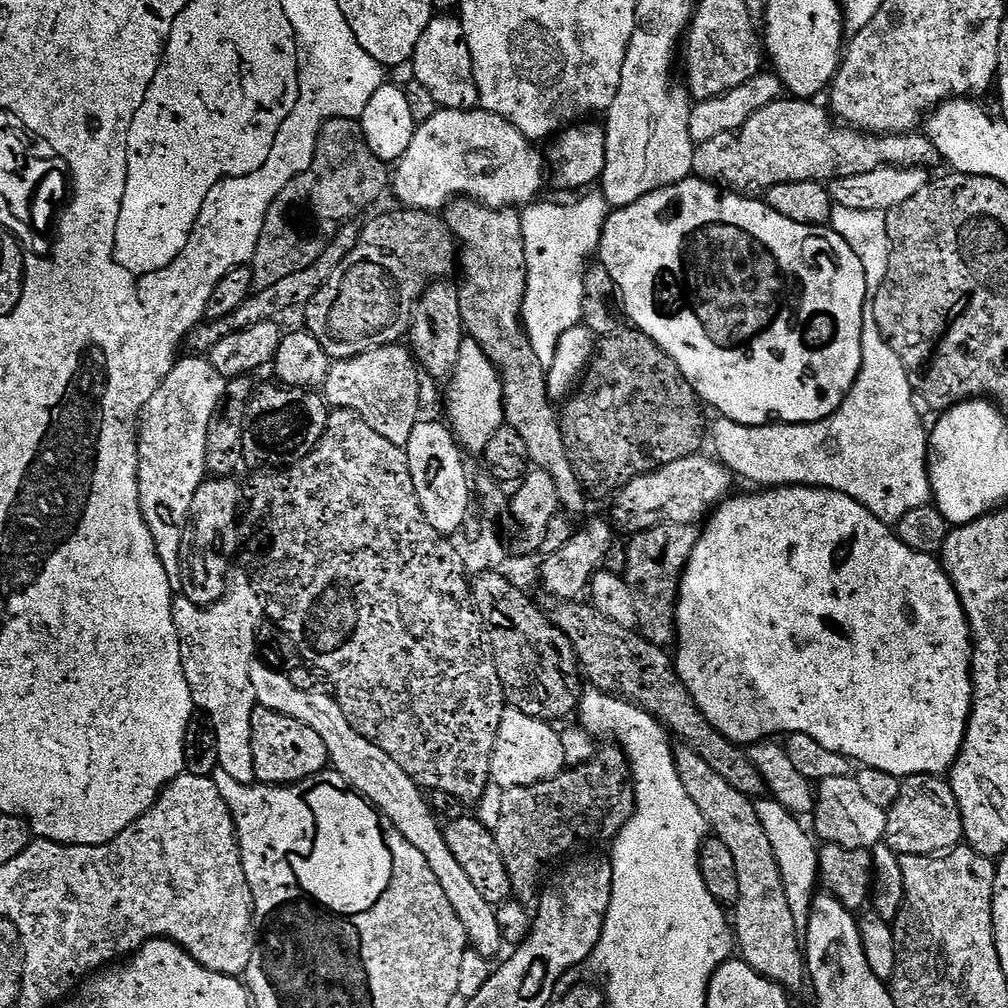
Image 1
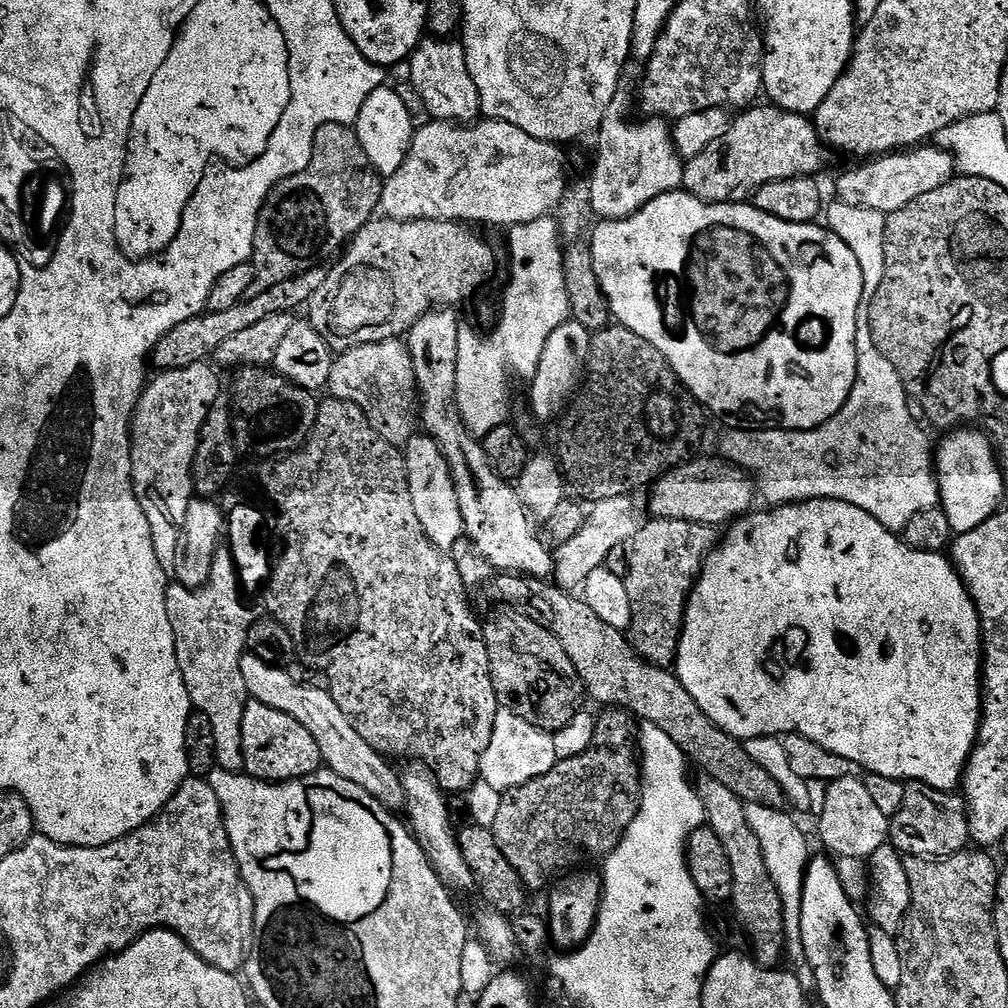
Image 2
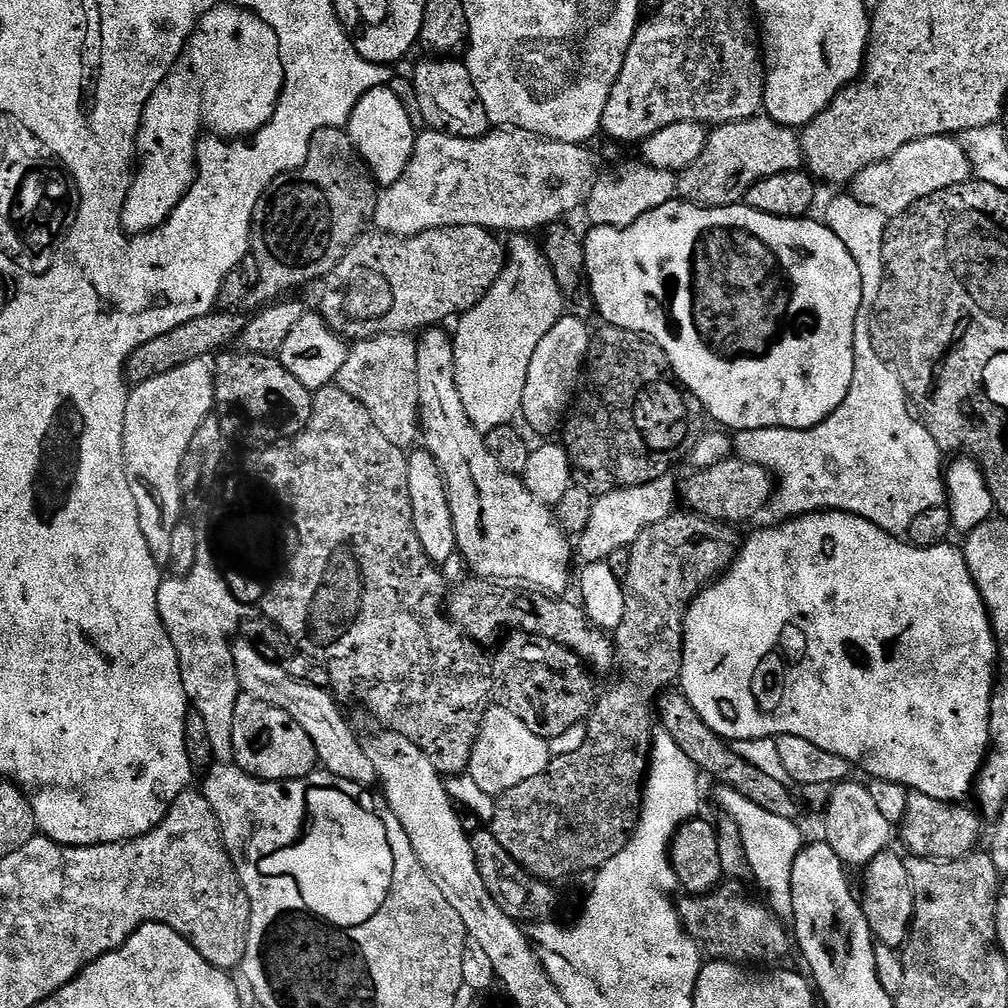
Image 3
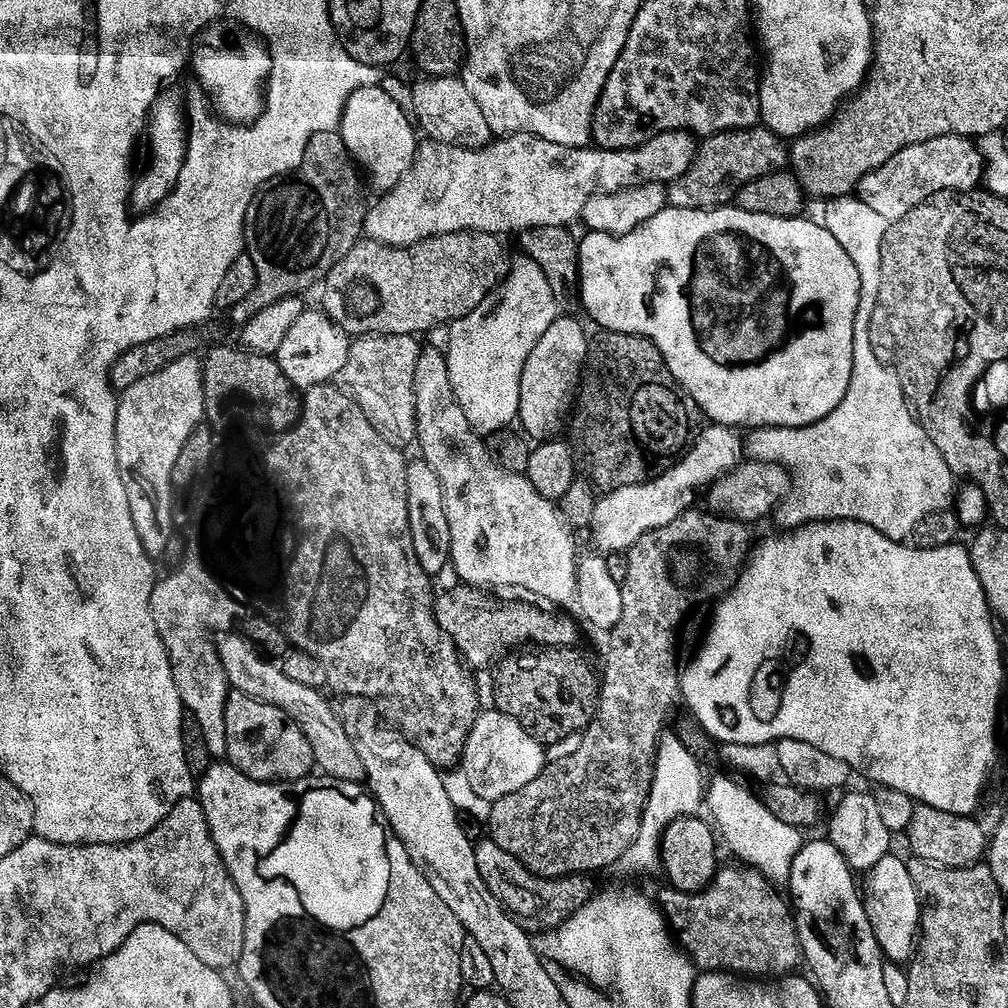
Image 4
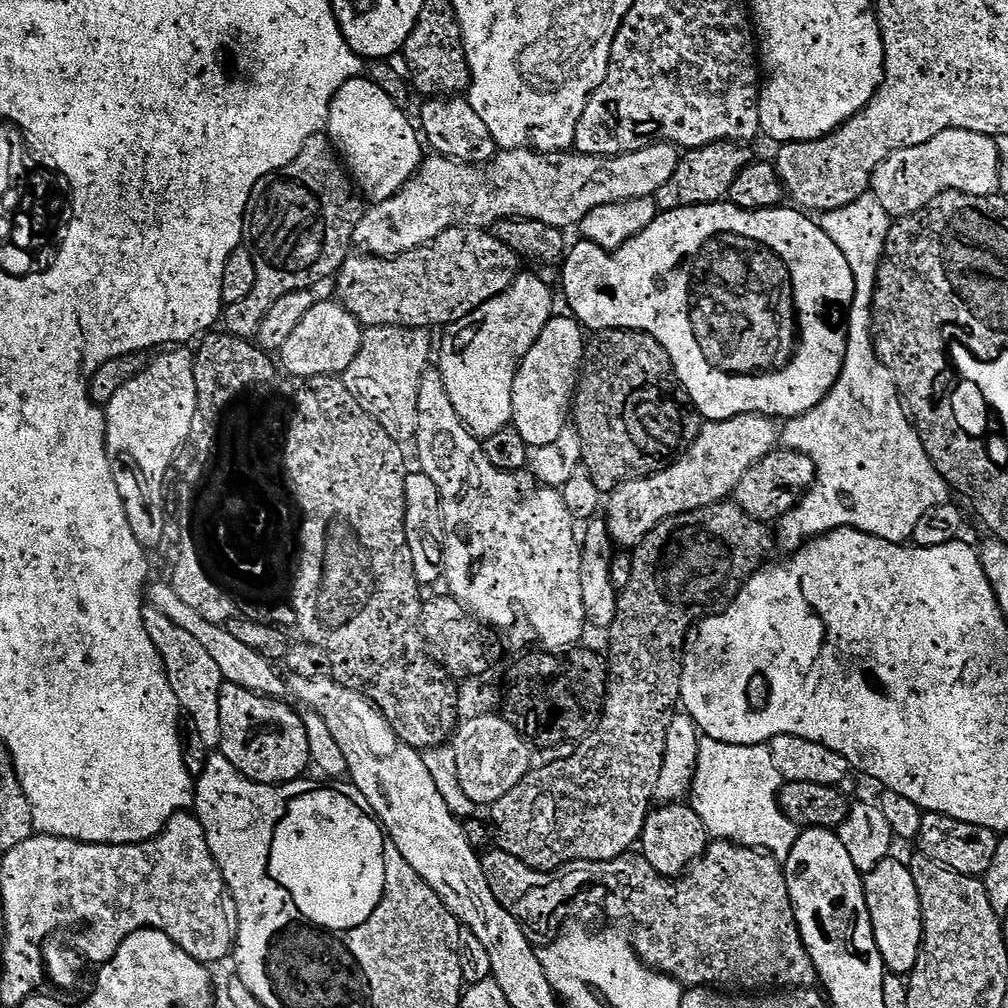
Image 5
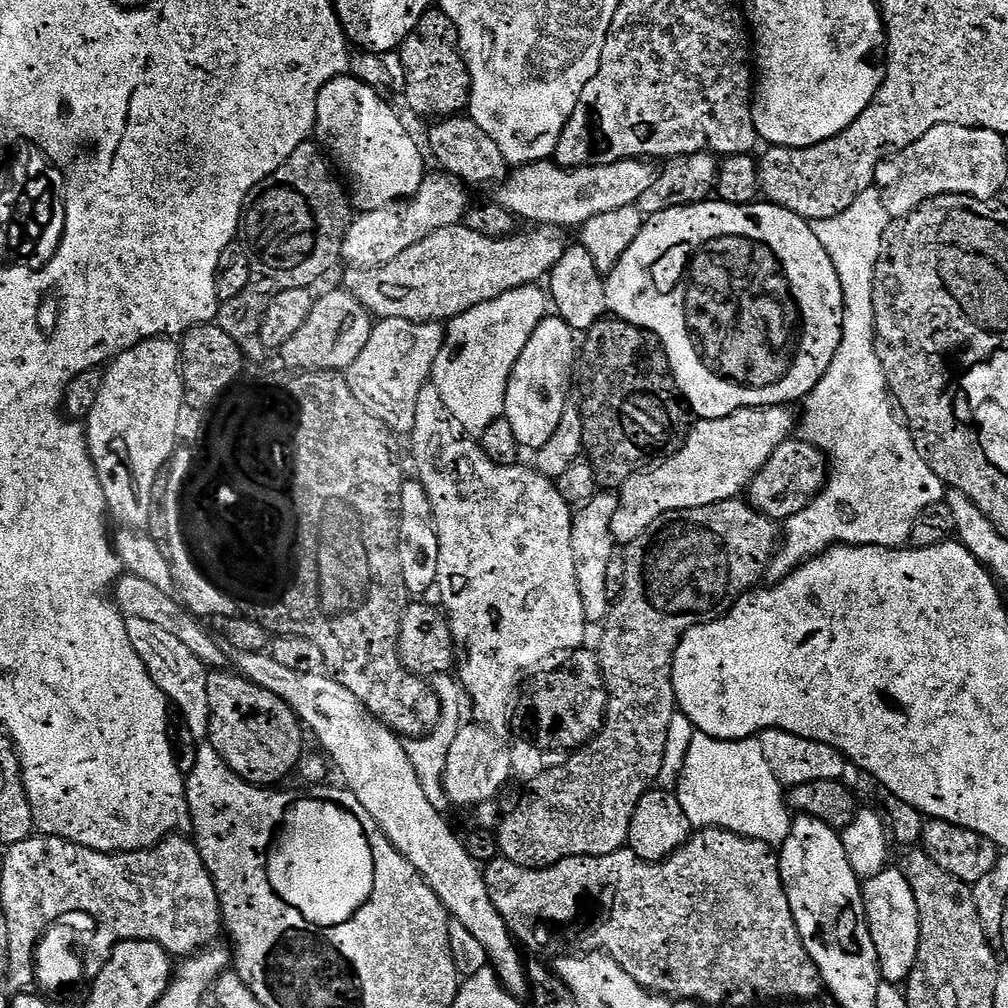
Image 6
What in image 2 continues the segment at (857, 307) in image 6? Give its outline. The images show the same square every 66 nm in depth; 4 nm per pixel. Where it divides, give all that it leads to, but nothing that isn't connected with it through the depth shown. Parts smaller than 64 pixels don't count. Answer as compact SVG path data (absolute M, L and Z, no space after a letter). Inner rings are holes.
M832 202L826 208L826 227L838 238L842 238L842 242L846 242L846 246L850 246L854 258L858 258L858 266L862 266L862 278L864 279L864 289L862 290L861 308L858 310L858 326L856 327L856 357L858 358L858 370L856 371L856 381L850 390L850 394L846 398L846 402L842 406L842 410L838 410L838 414L834 414L834 418L830 418L822 426L811 428L810 430L802 430L794 432L786 428L766 428L763 430L728 430L725 431L724 441L721 442L720 448L723 459L729 464L736 464L742 471L748 473L752 477L757 489L759 499L765 500L765 505L779 506L781 504L796 504L800 500L837 500L838 502L850 502L850 506L858 506L858 510L866 510L866 514L870 514L870 518L878 518L878 522L882 522L882 526L886 526L886 530L897 534L903 533L906 522L910 522L910 518L914 518L914 514L918 514L921 510L930 510L937 507L940 502L940 487L936 481L936 469L934 467L934 444L928 441L926 433L920 429L921 421L912 417L914 413L913 405L910 403L910 397L907 390L904 389L902 378L898 374L898 370L890 361L884 357L882 350L878 350L878 346L872 341L872 331L870 330L870 322L868 321L868 310L870 302L874 298L874 294L878 294L878 286L882 286L882 278L886 274L886 250L884 249L884 239L886 238L886 222L887 215L878 210L866 210L866 206L846 206L839 202Z

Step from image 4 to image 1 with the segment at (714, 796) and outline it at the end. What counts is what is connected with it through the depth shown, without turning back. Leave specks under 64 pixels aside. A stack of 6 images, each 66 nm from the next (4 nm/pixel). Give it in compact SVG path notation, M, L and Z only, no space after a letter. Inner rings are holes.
M760 798L755 801L755 812L759 824L774 846L775 858L782 871L783 884L786 886L786 896L789 899L790 912L794 919L794 928L798 936L805 939L812 917L812 906L816 897L819 883L819 849L814 844L815 839L804 830L797 815L773 798Z

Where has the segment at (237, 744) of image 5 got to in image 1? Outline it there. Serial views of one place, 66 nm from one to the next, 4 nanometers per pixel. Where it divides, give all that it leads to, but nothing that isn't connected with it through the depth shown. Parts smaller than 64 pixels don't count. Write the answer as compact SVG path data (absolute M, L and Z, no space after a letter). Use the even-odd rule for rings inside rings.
M257 707L252 719L254 774L262 784L297 784L300 780L325 771L329 767L326 742L302 722L269 708Z

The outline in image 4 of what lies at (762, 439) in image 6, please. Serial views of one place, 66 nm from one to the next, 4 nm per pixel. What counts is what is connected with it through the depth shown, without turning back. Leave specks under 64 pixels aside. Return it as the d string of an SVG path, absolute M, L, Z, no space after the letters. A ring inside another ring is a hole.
M712 424L697 440L695 437L694 443L679 457L678 462L673 463L668 471L657 476L655 480L603 493L597 499L590 529L590 535L601 548L597 549L604 554L627 553L646 533L658 530L662 526L670 526L670 522L683 516L695 505L692 503L696 500L696 492L703 493L711 489L721 476L731 472L741 463L746 444L739 435L741 433L737 429Z

